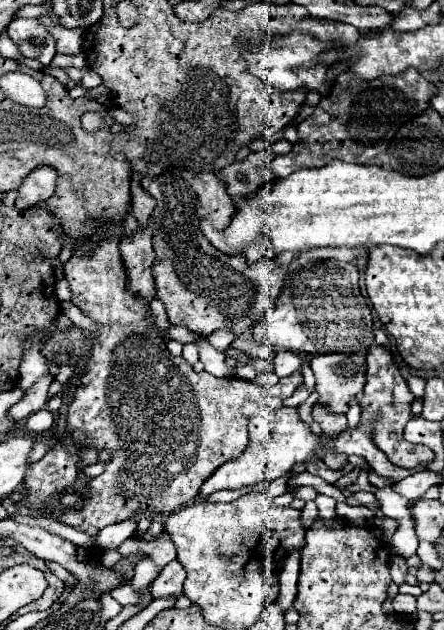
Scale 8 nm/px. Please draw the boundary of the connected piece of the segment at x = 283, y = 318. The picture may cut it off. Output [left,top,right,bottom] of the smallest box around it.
[253,291,309,353]

